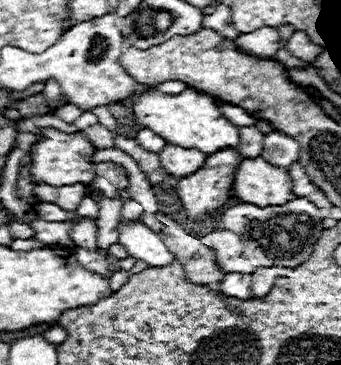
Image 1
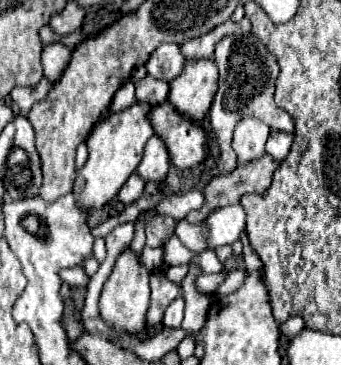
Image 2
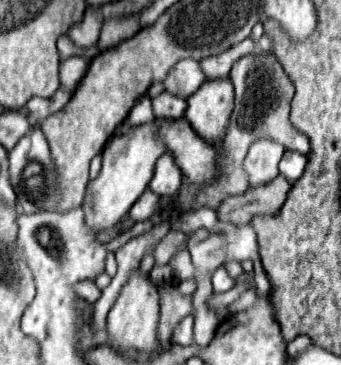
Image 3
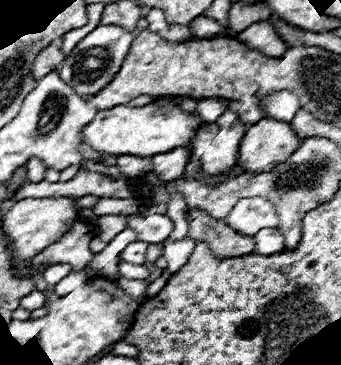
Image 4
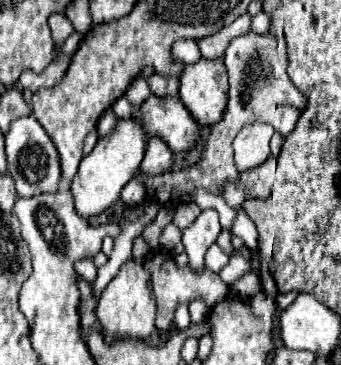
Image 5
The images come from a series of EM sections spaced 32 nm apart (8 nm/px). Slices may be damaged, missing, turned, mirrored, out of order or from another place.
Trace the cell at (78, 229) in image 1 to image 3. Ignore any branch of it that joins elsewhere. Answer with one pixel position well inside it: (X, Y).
(220, 300)

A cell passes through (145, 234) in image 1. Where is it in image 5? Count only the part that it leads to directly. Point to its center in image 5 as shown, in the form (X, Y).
(243, 227)

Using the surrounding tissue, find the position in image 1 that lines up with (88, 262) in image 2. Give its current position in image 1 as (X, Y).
(69, 110)

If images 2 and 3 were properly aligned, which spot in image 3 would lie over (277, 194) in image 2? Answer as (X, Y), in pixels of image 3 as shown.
(289, 214)

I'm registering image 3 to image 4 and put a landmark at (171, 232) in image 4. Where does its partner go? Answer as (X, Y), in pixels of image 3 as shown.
(227, 239)

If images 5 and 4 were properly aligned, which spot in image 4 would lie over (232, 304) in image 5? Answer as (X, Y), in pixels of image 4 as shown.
(108, 293)

